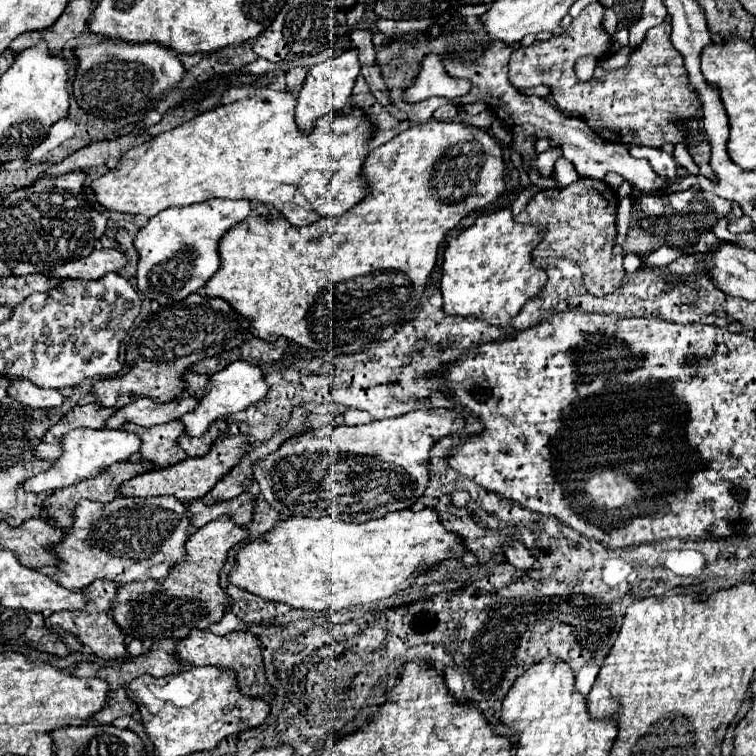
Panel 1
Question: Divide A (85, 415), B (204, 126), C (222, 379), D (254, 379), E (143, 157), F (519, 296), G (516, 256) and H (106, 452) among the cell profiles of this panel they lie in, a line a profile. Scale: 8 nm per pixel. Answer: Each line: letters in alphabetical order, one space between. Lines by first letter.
A
B E
C D
F G
H

